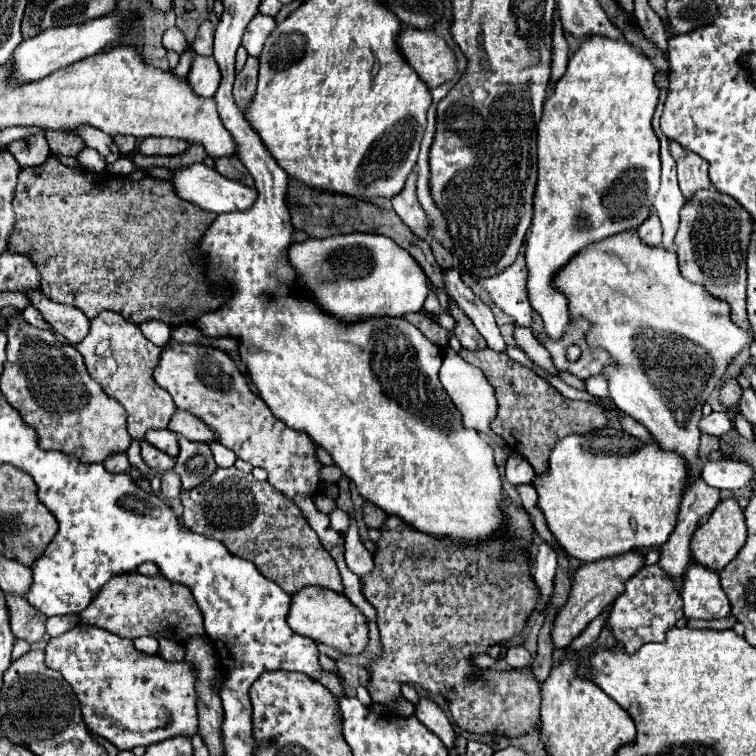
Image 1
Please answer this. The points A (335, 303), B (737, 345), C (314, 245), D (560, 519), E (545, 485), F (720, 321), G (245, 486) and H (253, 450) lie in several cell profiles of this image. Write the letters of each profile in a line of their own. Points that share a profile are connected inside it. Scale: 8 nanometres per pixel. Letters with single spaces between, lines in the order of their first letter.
A C
B F
D E
G
H

